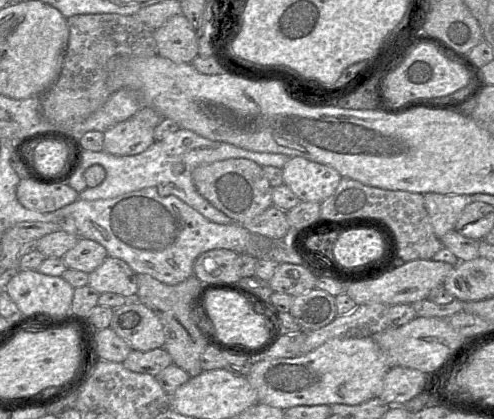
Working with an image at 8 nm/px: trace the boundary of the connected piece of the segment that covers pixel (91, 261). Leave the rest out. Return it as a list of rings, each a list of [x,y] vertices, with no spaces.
[[[79,238],[76,245],[62,257],[68,269],[90,274],[107,258],[106,249],[96,241]]]

